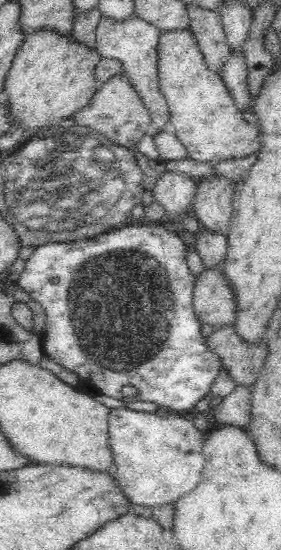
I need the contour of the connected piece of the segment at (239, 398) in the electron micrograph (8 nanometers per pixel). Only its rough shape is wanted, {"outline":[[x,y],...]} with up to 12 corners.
{"outline":[[237,385],[209,410],[212,426],[246,429],[252,388]]}

